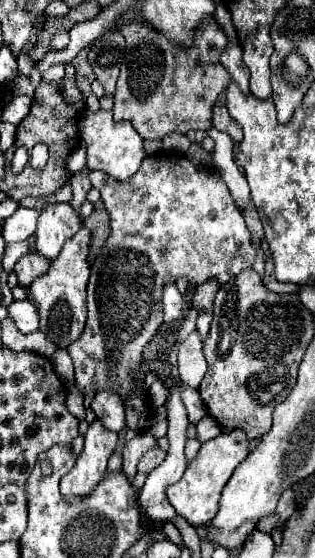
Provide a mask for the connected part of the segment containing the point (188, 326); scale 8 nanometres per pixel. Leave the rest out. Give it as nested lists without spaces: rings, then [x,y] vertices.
[[[191,308],[188,311],[188,314],[184,318],[181,324],[181,328],[178,333],[177,342],[182,342],[187,339],[187,336],[191,334],[196,329],[196,321],[197,321],[198,312],[195,308]]]

